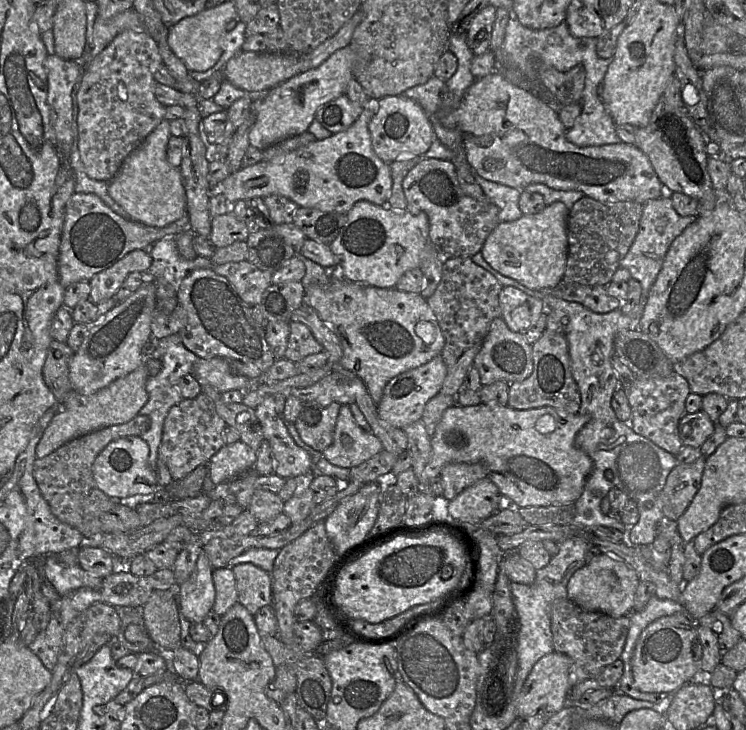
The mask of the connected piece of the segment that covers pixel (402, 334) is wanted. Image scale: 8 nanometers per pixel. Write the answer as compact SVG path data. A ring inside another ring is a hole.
M337 266L330 273L328 284L310 286L305 290L303 303L312 307L337 335L342 348L339 365L352 371L365 383L372 401L377 405L386 384L393 377L440 356L444 346L443 334L426 299L419 293L357 284L340 276Z

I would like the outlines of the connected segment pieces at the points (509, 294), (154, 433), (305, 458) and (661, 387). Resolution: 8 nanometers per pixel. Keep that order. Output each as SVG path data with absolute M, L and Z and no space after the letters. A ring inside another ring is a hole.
M512 286L501 289L499 305L500 318L513 332L527 330L546 310L541 299L525 294Z
M173 334L159 339L159 344L150 359L158 359L162 363L161 371L155 376L149 376L146 381L148 400L139 411L138 415L146 415L151 424L147 432L140 436L149 446L148 462L151 468L157 469L158 451L162 440L163 424L165 418L174 405L184 400L179 389L180 380L187 374L192 374L192 369L201 358L188 350L182 343L180 334Z
M267 396L254 409L260 421L263 437L271 446L274 456L274 473L280 478L294 478L313 474L310 454L299 447L289 434L285 421L275 411L274 396Z
M677 371L667 377L636 377L630 387L623 389L631 408L630 427L660 448L676 455L683 447L679 422L686 414L685 402L691 393L688 381Z

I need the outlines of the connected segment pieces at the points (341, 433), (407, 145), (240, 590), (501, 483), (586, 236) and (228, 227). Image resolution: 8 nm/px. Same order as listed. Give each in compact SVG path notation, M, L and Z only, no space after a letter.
M341 405L337 416L333 441L323 452L322 456L332 465L350 469L355 467L383 450L380 440L371 432L361 429L355 422L348 405Z
M402 95L385 96L377 101L369 132L374 153L387 163L423 156L435 140L433 126L423 108Z
M251 563L232 568L238 602L254 616L262 607L272 606L271 574Z
M455 403L455 405L447 408L439 422L437 423L435 430L431 436L431 457L426 464L424 474L424 485L426 485L431 479L440 476L441 470L451 463L469 463L484 464L488 469L487 478L494 483L503 499L506 503L511 503L515 508L529 507L529 506L554 506L563 505L567 503L574 503L582 494L587 477L592 471L593 461L587 453L580 449L575 444L575 438L577 433L590 421L589 415L581 415L579 413L569 414L563 410L558 410L553 407L541 407L532 408L526 410L517 410L508 407L507 405L488 405L480 403L478 405L462 407Z
M583 196L569 210L568 250L563 281L606 286L629 251L639 230L643 204L633 201L600 202Z
M233 213L212 217L210 241L215 248L228 246L236 241L246 241L251 227L237 219Z

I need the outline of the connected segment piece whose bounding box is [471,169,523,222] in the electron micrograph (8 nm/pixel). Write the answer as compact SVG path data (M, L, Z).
M473 169L471 171L487 200L499 208L499 222L511 222L523 216L518 205L521 190L486 180Z

